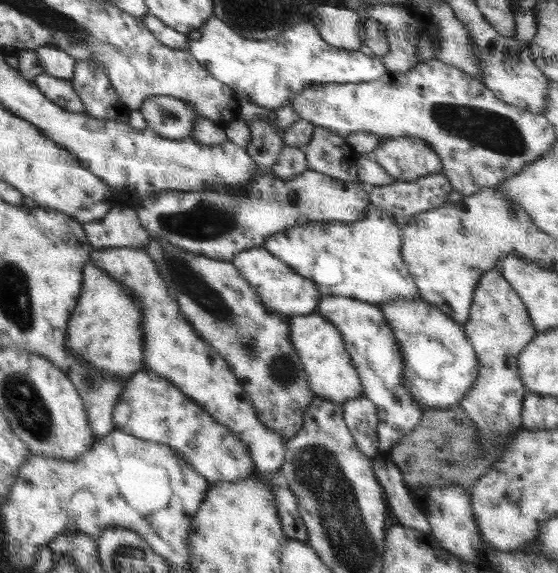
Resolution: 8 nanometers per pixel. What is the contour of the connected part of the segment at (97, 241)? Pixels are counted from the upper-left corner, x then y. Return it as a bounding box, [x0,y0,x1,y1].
[83,205,150,250]

